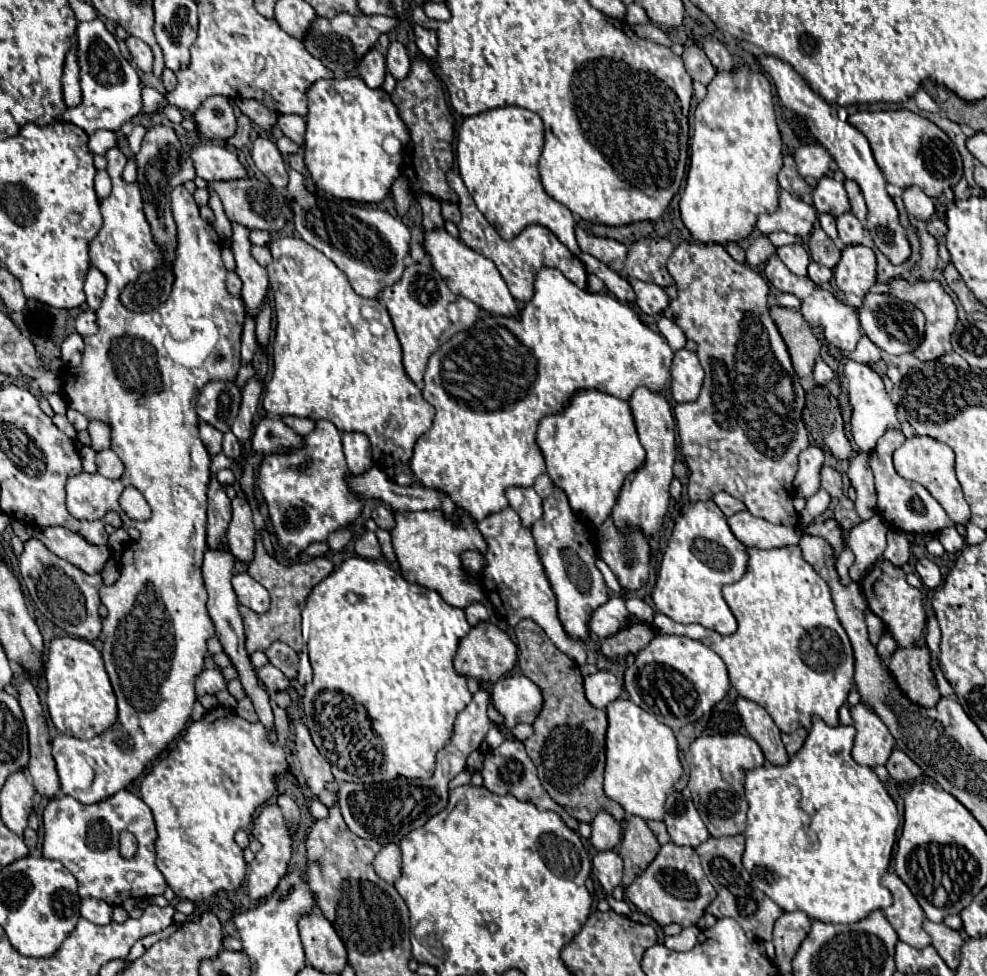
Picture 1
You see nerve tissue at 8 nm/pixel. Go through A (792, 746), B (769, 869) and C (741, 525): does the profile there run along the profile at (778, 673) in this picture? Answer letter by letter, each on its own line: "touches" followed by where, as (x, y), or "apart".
A: touches (795, 730)
B: touches (823, 721)
C: touches (772, 548)

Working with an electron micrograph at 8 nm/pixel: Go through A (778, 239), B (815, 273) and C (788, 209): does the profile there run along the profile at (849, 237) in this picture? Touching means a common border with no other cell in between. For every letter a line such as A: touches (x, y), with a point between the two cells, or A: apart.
A: apart
B: apart
C: apart

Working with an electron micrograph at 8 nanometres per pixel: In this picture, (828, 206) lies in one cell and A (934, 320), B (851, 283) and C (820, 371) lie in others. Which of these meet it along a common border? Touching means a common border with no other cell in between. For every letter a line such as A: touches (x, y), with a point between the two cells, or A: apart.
A: apart
B: apart
C: apart

